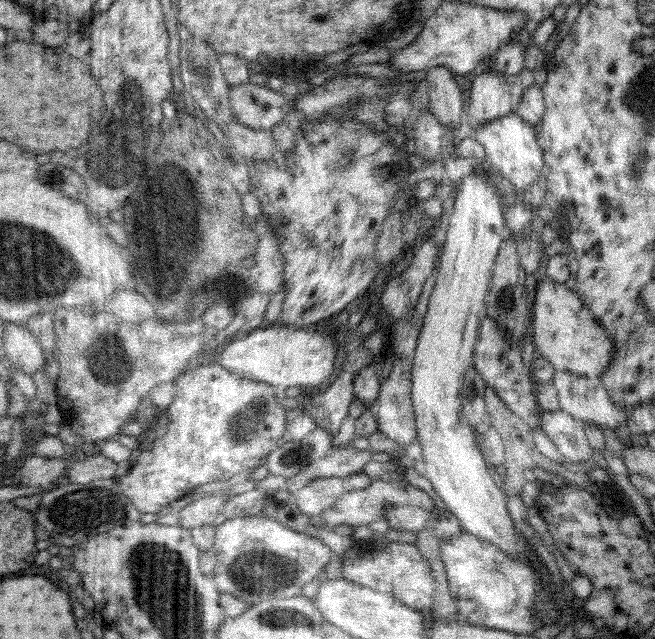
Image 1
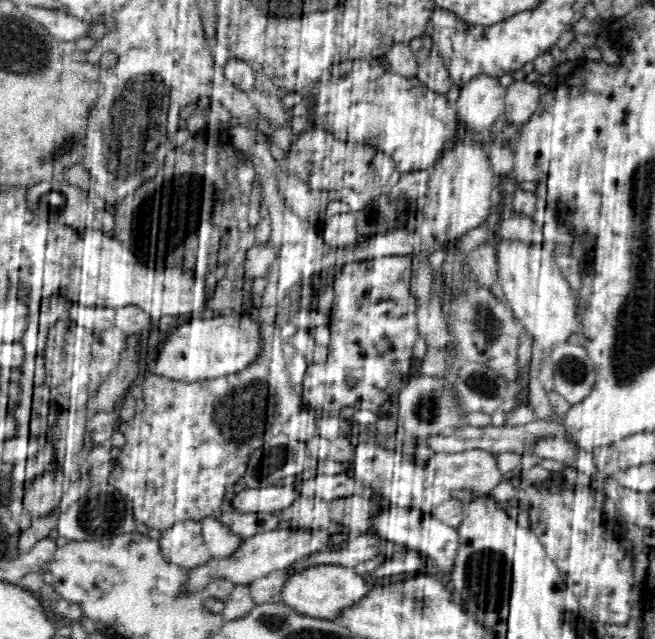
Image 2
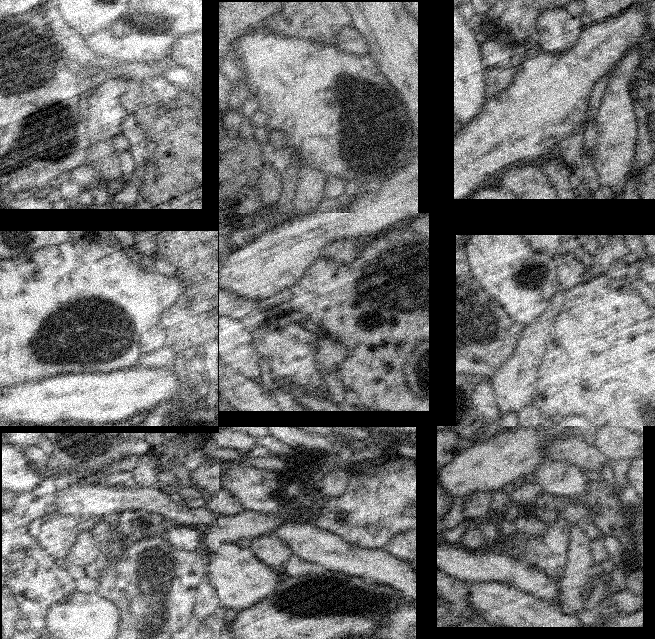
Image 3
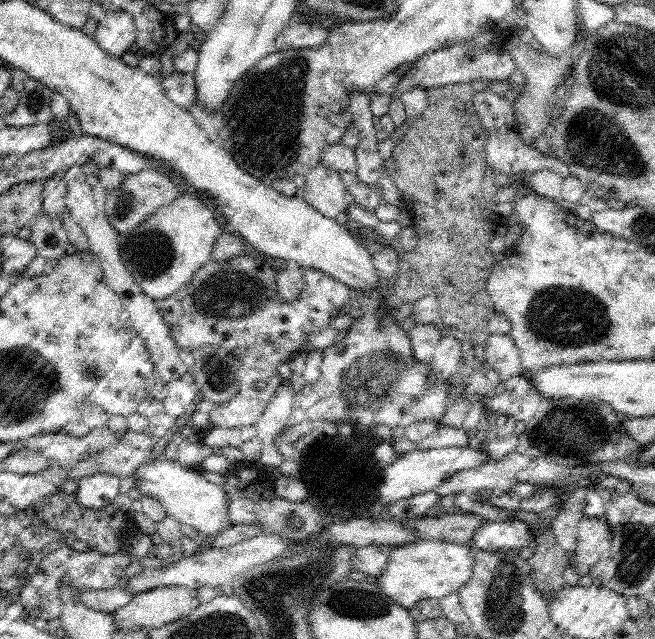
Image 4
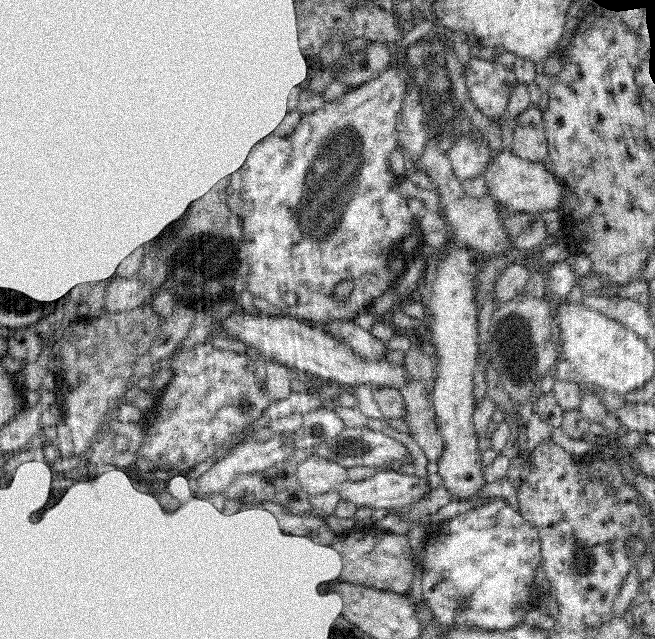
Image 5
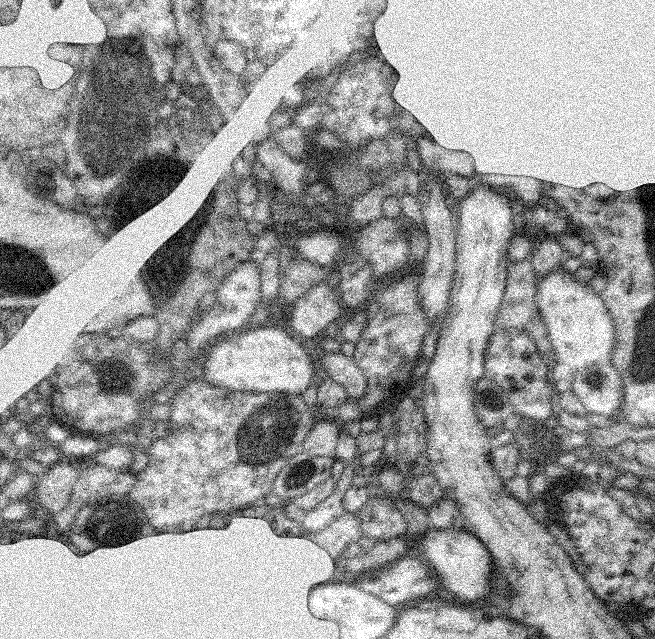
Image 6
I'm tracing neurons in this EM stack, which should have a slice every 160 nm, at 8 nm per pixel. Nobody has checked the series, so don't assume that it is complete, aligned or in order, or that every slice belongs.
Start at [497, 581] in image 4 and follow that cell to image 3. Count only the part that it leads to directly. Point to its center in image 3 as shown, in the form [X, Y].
[160, 596]

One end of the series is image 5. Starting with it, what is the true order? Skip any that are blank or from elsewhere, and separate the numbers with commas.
5, 1, 6, 2, 3, 4

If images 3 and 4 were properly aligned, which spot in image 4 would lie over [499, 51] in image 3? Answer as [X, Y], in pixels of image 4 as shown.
[172, 65]

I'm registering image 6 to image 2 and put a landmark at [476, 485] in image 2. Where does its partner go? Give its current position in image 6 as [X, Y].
[485, 492]

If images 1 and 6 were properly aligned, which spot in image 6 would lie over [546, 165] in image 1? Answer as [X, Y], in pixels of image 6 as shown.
[560, 191]

